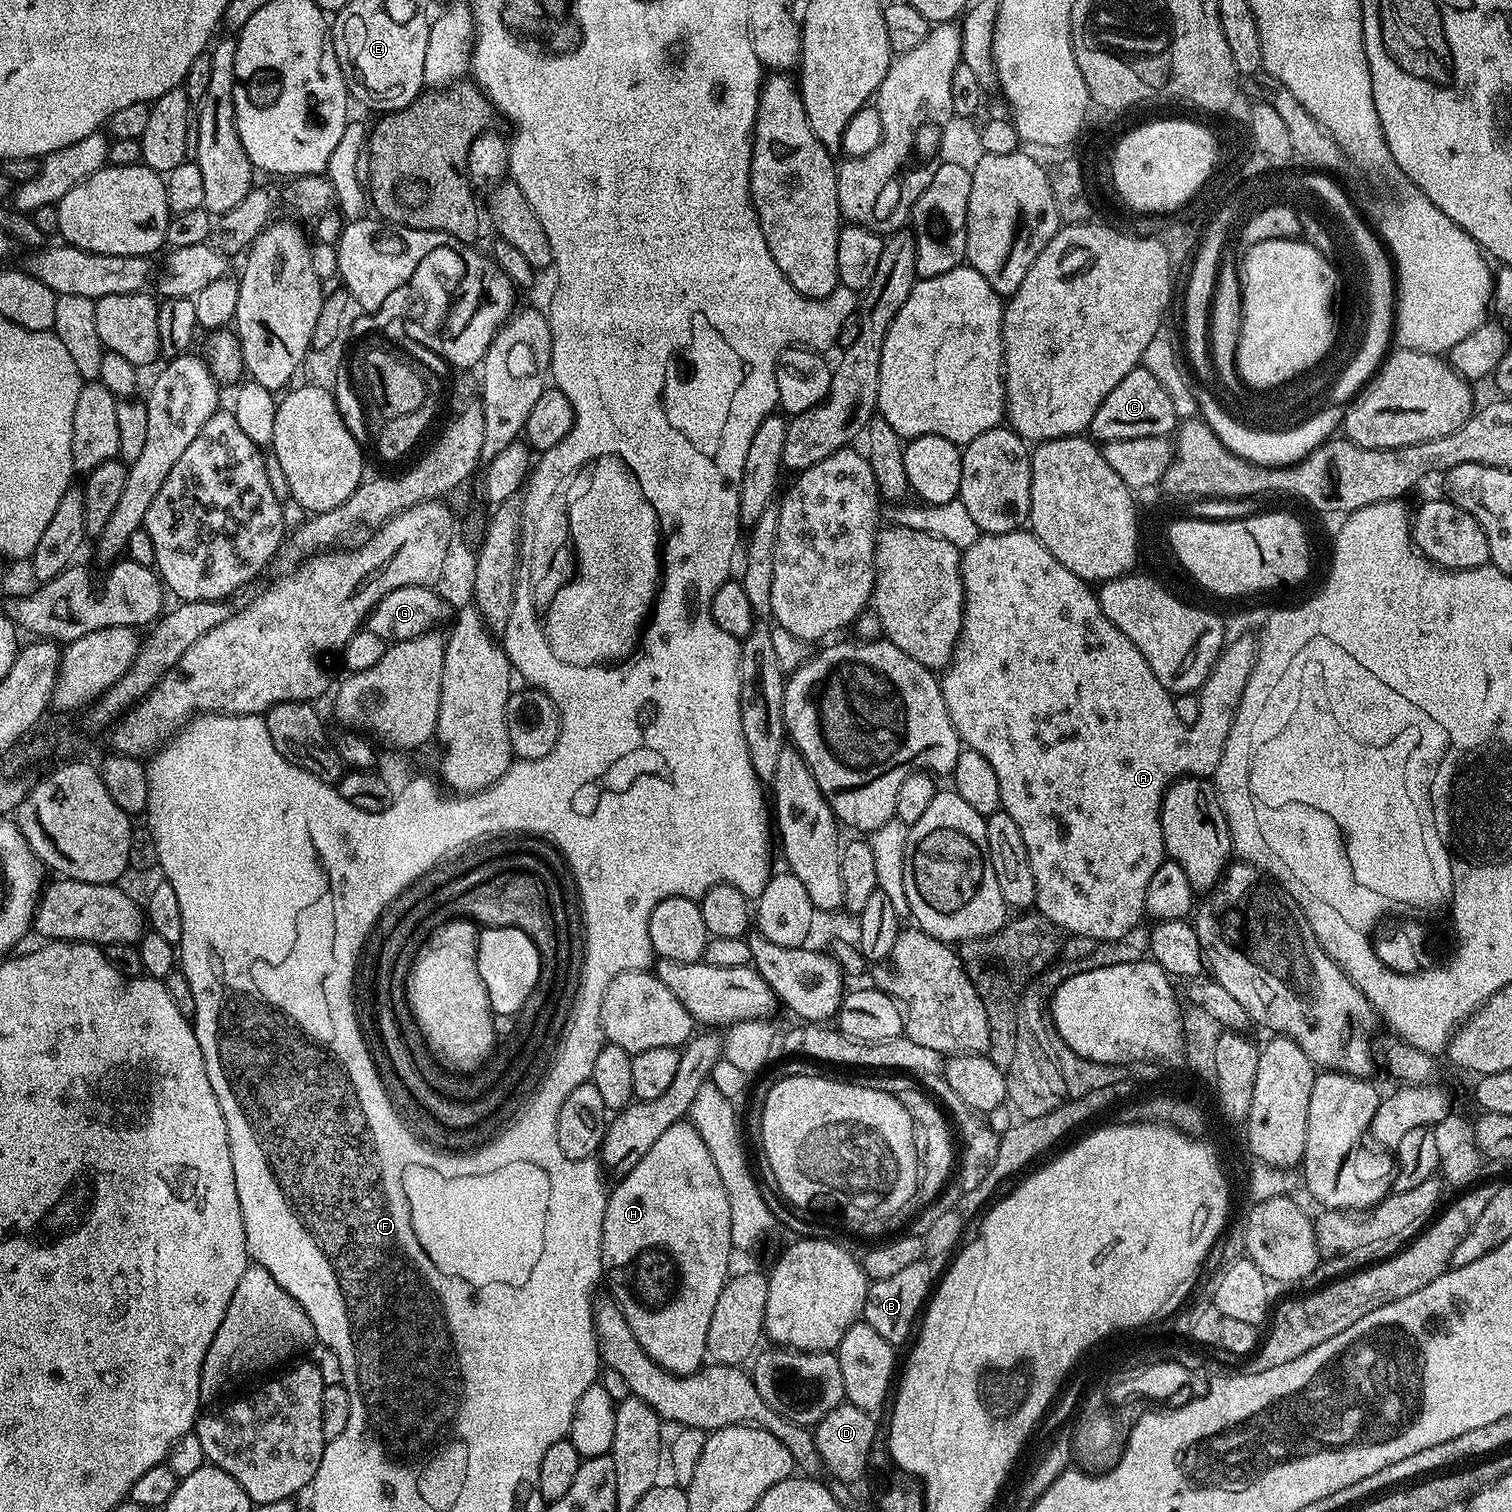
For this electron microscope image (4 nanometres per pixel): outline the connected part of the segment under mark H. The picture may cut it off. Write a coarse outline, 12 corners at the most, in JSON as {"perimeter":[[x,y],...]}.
{"perimeter":[[680,1120],[609,1191],[607,1291],[652,1361],[705,1363],[734,1247]]}

